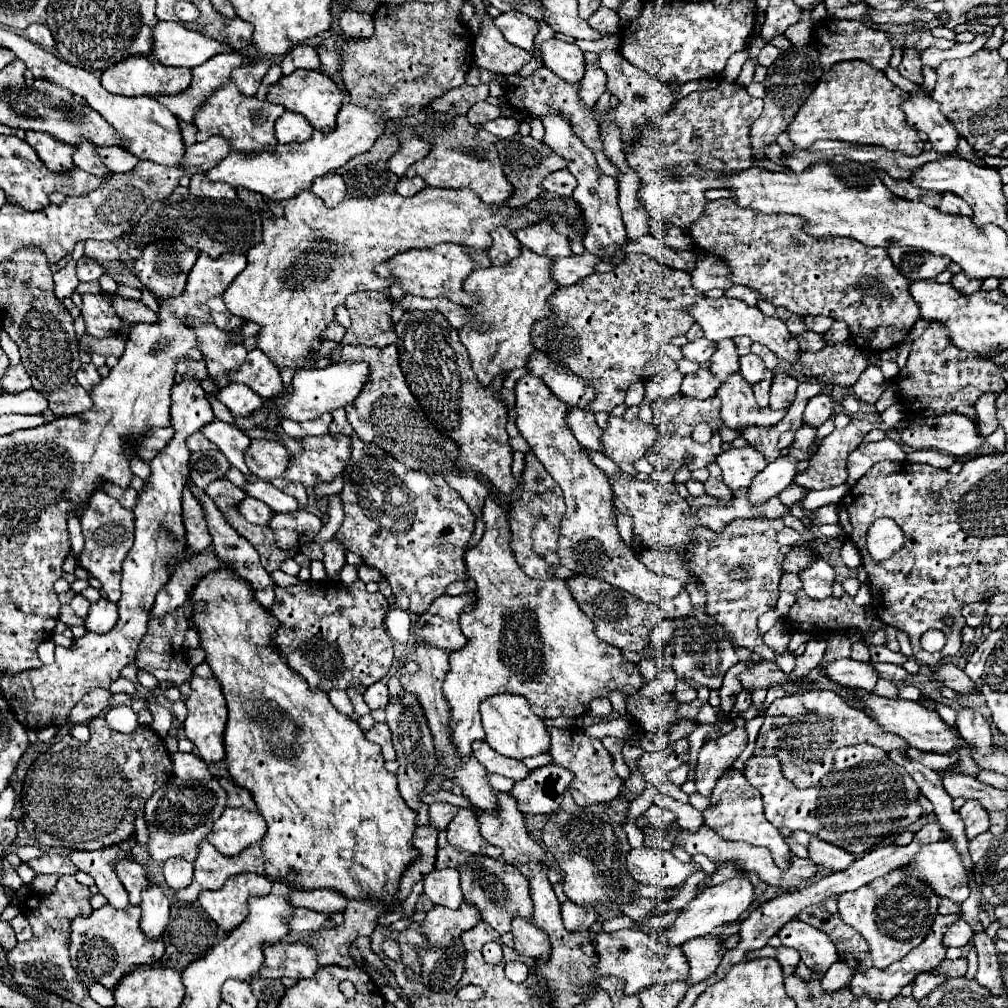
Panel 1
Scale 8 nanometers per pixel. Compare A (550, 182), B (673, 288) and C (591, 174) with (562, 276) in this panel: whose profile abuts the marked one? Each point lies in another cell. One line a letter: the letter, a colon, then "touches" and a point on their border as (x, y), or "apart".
A: apart
B: touches (579, 281)
C: touches (593, 254)

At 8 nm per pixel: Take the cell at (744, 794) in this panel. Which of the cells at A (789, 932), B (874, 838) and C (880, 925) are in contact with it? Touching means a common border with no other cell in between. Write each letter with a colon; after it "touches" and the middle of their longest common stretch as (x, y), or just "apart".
A: apart
B: touches (764, 812)
C: apart

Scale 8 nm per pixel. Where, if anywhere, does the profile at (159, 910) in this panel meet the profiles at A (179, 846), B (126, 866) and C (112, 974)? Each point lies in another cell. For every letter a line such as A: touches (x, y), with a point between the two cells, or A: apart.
A: apart
B: touches (141, 895)
C: touches (142, 930)

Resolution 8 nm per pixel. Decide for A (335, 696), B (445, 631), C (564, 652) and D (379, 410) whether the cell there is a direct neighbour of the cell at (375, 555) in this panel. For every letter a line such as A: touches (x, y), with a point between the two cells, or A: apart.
A: apart
B: touches (429, 606)
C: touches (464, 565)
D: touches (392, 456)

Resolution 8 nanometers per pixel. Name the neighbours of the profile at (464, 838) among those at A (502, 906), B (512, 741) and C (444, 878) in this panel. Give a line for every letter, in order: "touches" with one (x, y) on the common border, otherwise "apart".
A: touches (473, 852)
B: apart
C: apart

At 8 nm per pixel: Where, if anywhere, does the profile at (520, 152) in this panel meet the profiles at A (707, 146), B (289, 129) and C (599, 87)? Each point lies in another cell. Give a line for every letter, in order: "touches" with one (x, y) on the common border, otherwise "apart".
A: apart
B: apart
C: apart

